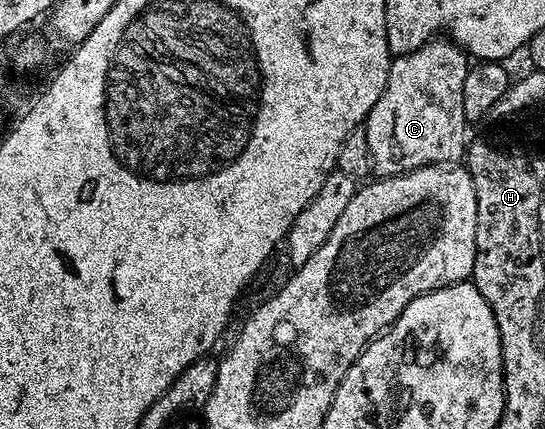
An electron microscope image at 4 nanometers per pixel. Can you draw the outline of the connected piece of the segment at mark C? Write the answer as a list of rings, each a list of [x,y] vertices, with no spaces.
[[[436,38],[391,61],[381,98],[365,121],[372,169],[380,177],[399,176],[414,168],[447,166],[464,159],[469,122],[461,106],[461,86],[469,57],[458,44]]]

